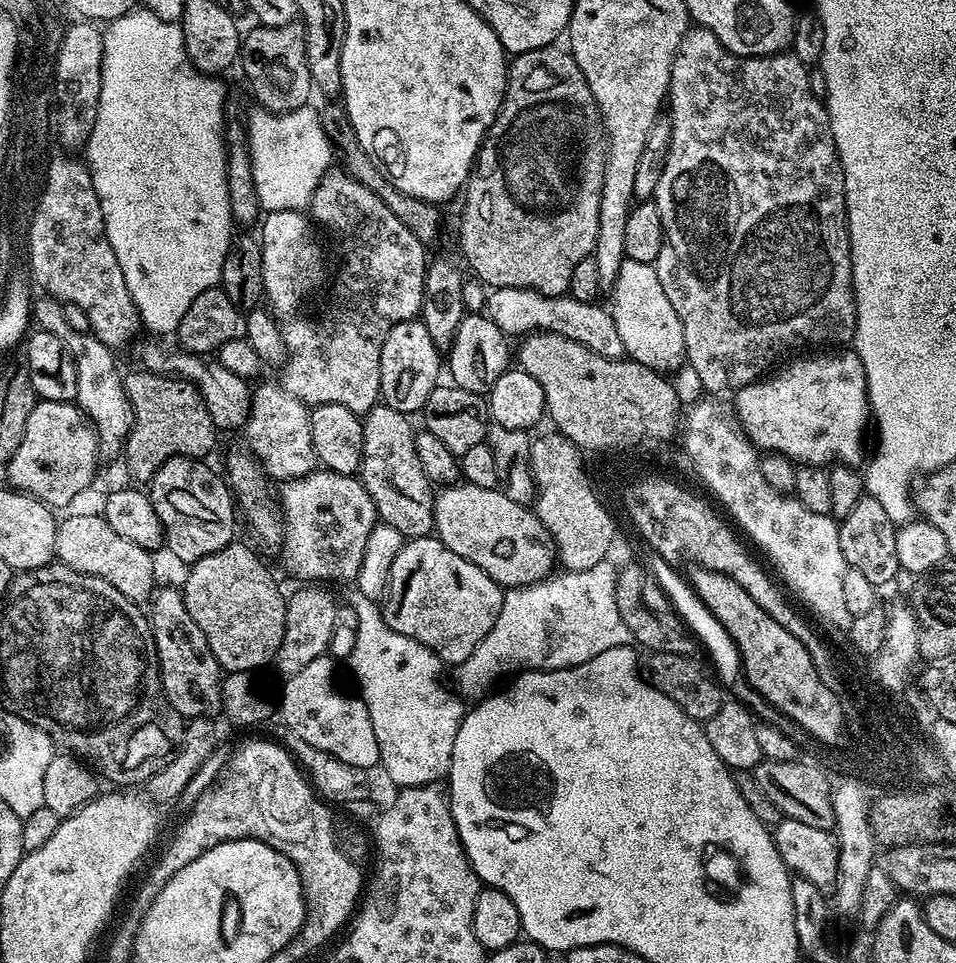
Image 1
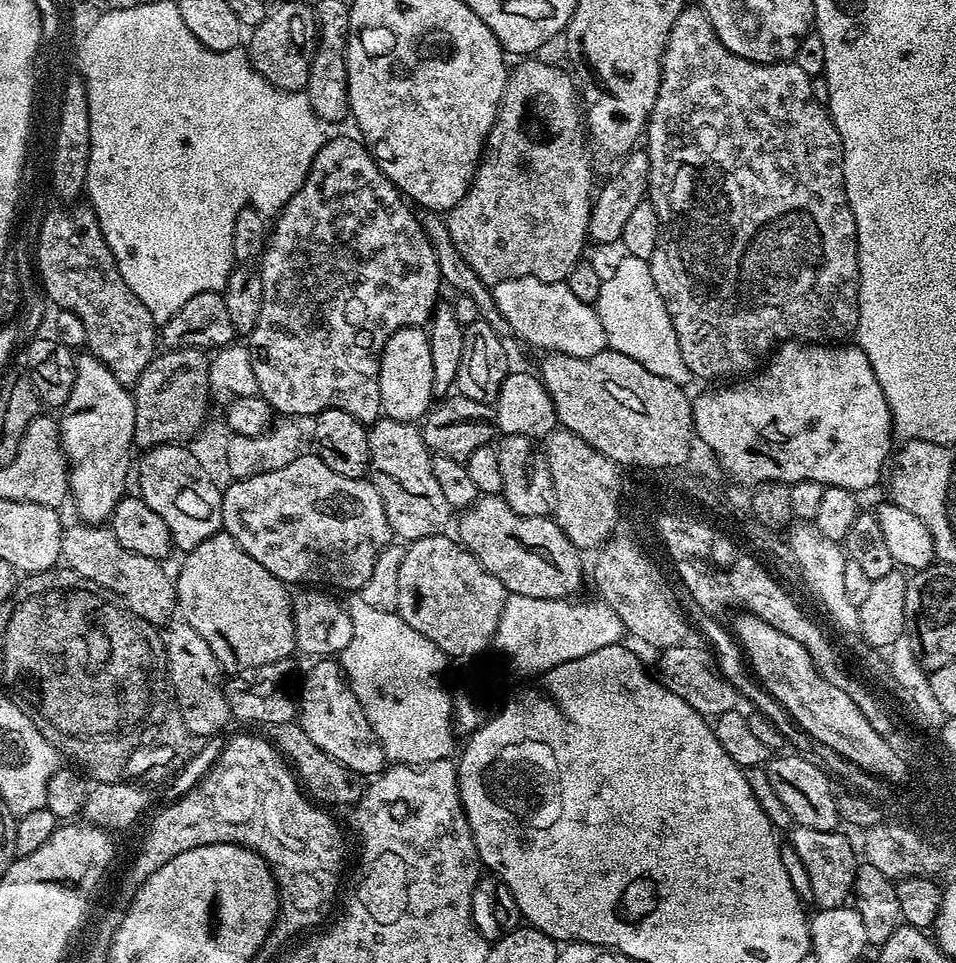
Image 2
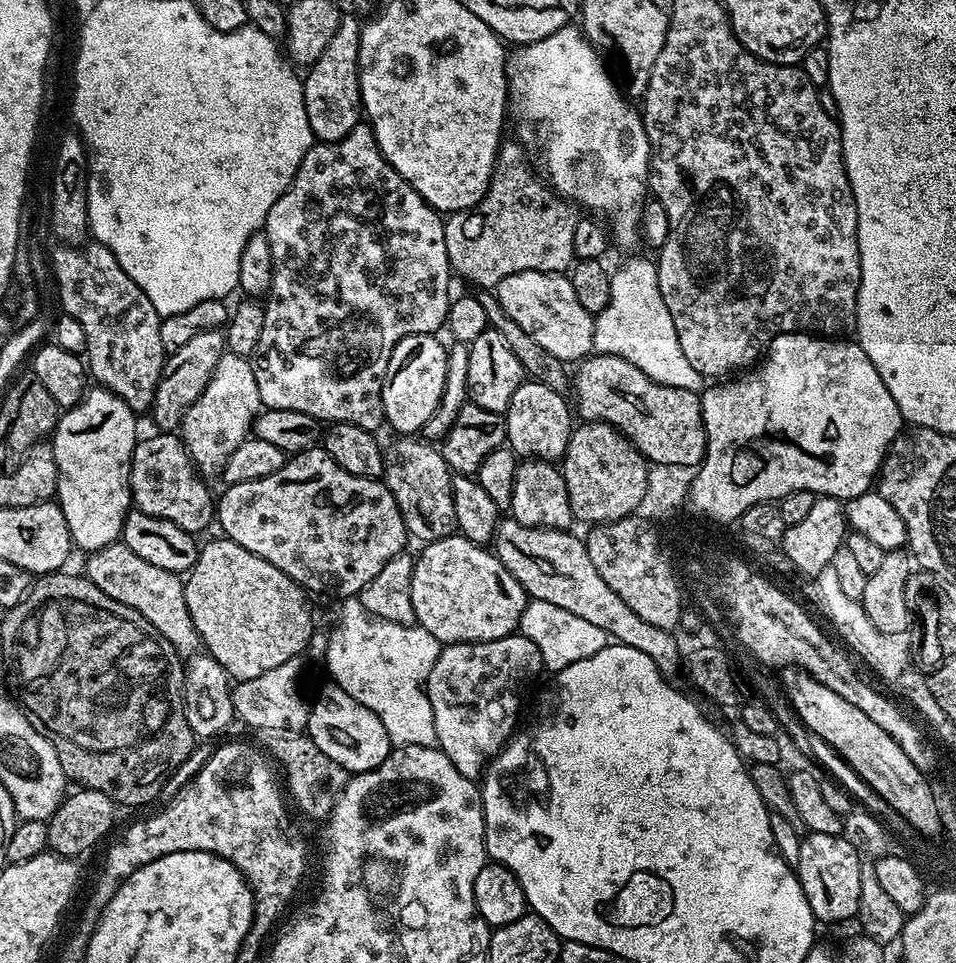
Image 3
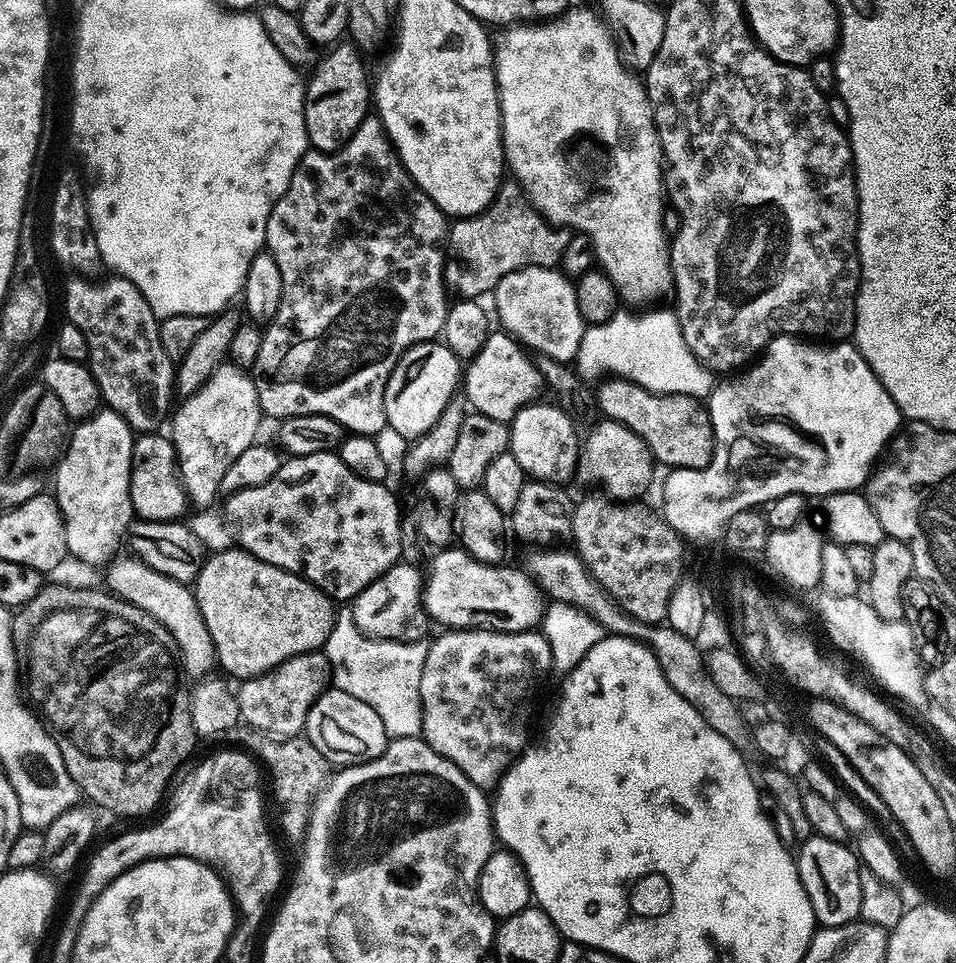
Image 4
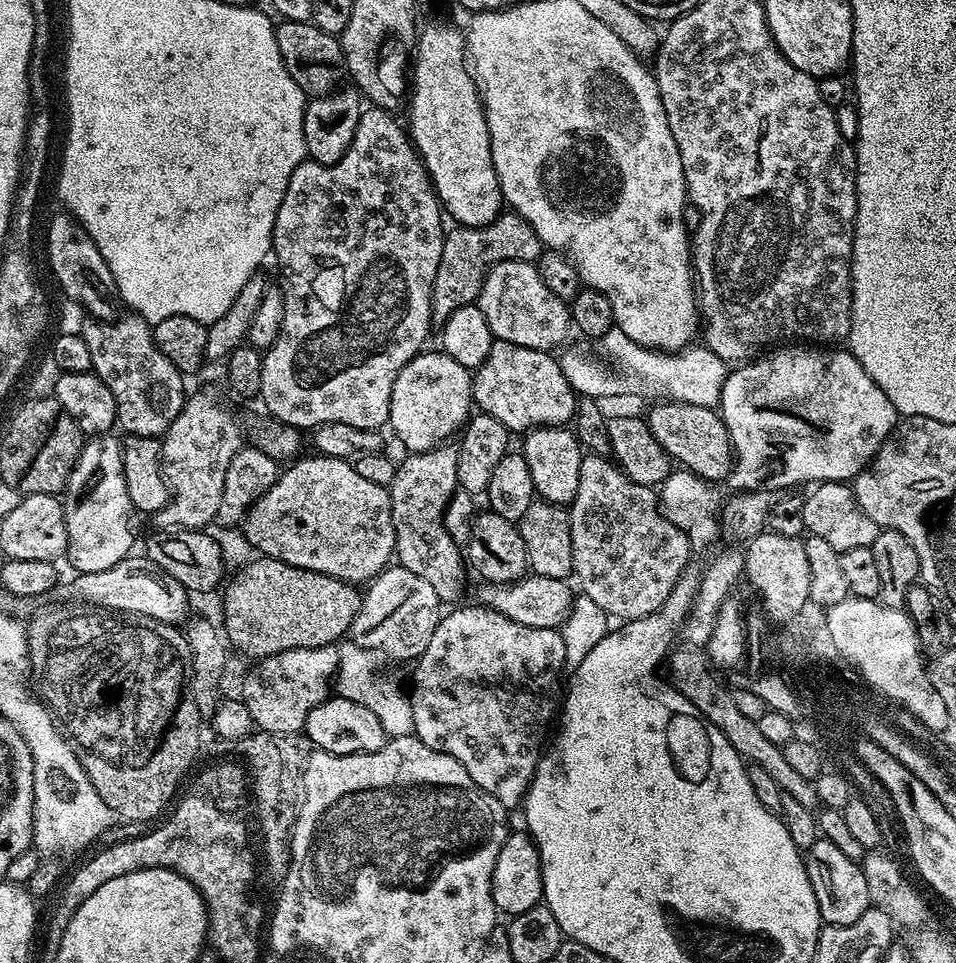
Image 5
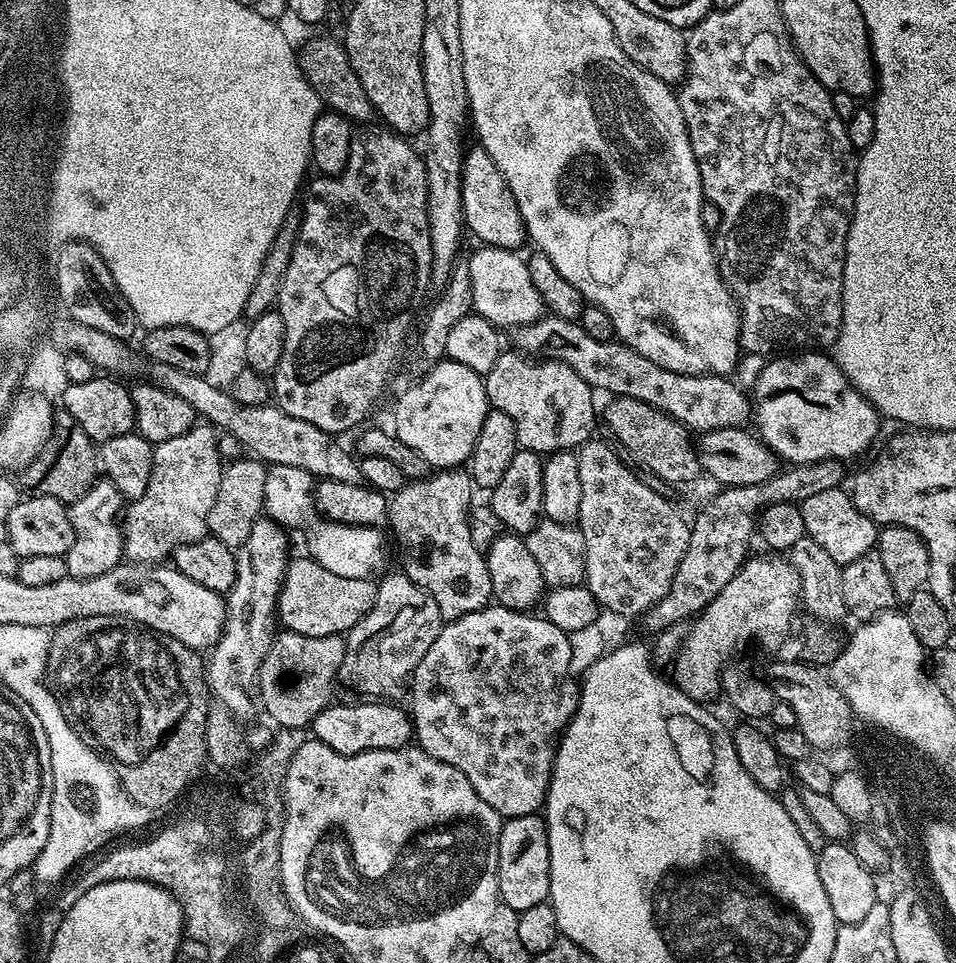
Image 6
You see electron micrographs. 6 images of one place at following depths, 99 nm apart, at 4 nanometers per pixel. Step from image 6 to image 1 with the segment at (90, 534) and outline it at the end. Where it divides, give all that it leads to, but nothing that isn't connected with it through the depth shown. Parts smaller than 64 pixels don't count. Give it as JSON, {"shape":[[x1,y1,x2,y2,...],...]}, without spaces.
{"shape":[[47,294,41,297,41,300,39,297,32,305,31,319,39,331,54,334,68,348,72,360,76,363,78,374,75,403,96,429,99,451,103,455,104,452,108,456,114,455,115,452,117,455,128,439,128,431,132,429,132,407,124,389,124,376,116,365,117,353,105,346,98,337,92,335,91,331,70,330,66,322,64,304]]}

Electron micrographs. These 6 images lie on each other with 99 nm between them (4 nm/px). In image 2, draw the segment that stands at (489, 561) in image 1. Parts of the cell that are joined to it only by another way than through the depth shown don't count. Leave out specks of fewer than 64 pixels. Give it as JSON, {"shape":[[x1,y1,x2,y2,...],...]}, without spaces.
{"shape":[[503,495,486,496,480,499,470,508,463,509,460,520,460,533,458,539,464,545,464,549,474,558,478,558,480,565,513,596,525,596,526,598,550,598,551,600,567,600,575,597,576,592,586,584,586,564,581,549,566,538,566,534,556,525,555,519,546,516,523,516,514,514,510,506,504,501]]}

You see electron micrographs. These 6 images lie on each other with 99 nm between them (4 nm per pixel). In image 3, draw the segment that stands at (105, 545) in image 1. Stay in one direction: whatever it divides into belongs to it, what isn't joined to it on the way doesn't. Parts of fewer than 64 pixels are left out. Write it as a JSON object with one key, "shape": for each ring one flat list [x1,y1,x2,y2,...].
{"shape":[[117,542,97,552,87,553,88,560,82,568,83,575,88,577,102,594,138,610,181,658,191,658,201,651,202,641,194,626,194,618,190,618,190,610,186,610,186,594,184,580,177,573,162,570,162,566,154,566,146,562,146,558,138,558,134,550,124,543]]}

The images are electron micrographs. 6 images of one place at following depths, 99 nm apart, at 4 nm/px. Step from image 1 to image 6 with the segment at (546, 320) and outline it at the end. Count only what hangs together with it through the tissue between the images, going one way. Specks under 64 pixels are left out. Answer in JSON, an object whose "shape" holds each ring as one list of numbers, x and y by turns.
{"shape":[[483,245,467,259,472,286,473,311,496,327,507,330,539,320,544,307,534,289,527,261,517,251]]}

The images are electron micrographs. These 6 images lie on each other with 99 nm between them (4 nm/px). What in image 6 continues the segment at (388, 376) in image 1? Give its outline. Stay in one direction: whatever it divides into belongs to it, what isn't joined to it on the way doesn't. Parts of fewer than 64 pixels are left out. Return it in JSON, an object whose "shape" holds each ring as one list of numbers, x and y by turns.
{"shape":[[445,358,436,363,434,370,411,383,396,404,396,439,410,446,410,450,418,450,436,470,458,468,471,461,478,434,482,434,482,422,486,422,490,410,484,376,470,370,470,366,462,366,462,362]]}

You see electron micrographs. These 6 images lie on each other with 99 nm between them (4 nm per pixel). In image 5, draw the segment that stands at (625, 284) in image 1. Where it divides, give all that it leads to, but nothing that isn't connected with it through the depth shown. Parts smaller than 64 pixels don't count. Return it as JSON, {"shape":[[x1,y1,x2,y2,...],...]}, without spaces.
{"shape":[[615,326,601,337,600,346,616,362,617,372,606,368,582,348,570,348,559,355,562,372,579,397,606,400,616,396,636,396,716,408,721,400,722,386,730,375,729,363,718,358,706,346,692,346,678,353,662,352,642,347]]}

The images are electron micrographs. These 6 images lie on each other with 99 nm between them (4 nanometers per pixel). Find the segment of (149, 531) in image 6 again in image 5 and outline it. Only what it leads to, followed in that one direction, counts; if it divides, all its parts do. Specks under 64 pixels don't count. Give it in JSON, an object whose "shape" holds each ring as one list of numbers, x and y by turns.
{"shape":[[196,392,184,401,184,408,174,418,170,430,165,432,160,446,160,463,164,470,164,479,168,481,170,499,168,505,155,513,154,520,160,530,204,530,208,523,216,520,216,511,222,502,222,486,226,482,226,470,234,454,242,447,240,428,236,420,220,405,220,396,216,392]]}

